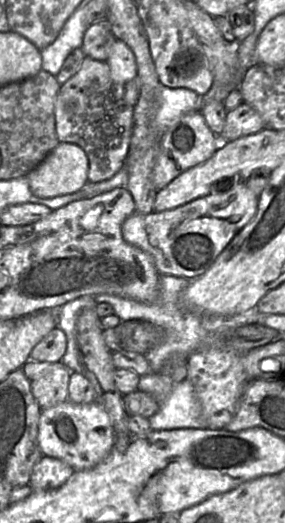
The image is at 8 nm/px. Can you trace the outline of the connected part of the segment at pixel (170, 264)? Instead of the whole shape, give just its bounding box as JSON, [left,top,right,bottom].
[122,181,258,279]

